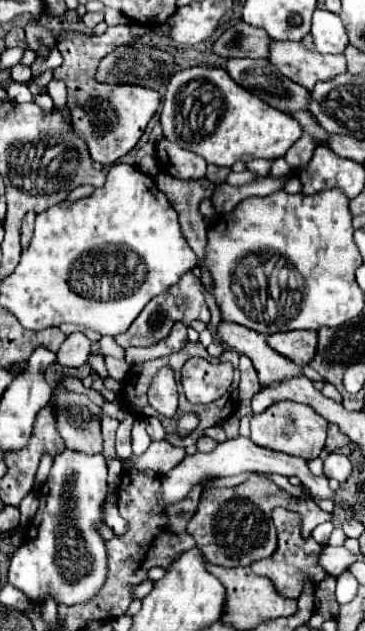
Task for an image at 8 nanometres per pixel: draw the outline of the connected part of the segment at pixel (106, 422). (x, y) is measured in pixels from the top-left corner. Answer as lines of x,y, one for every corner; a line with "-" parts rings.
102,415
102,437
104,437
104,457
114,457
114,459
120,459
116,455
116,449
114,449
114,433
116,433
116,427
118,427
118,421
116,419
110,419
106,415

